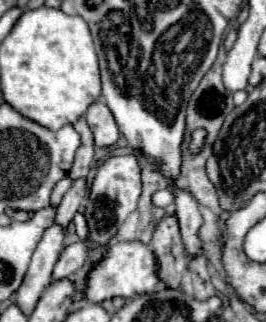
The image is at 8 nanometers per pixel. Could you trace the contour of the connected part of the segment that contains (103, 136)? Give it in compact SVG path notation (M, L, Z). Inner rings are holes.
M99 100L99 102L91 104L85 114L85 120L87 120L89 128L93 130L95 146L105 148L105 146L113 146L119 140L119 128L105 102Z

